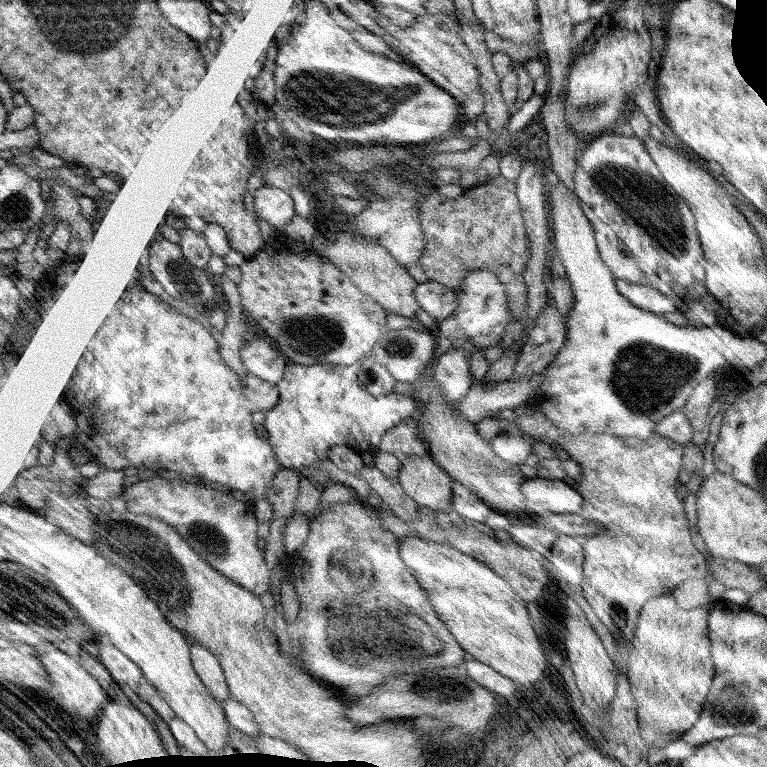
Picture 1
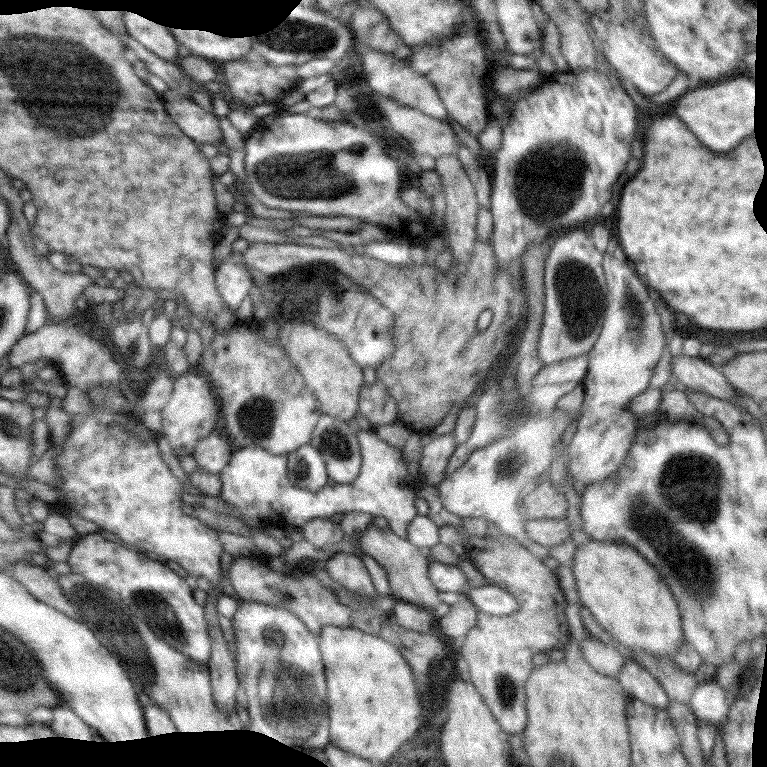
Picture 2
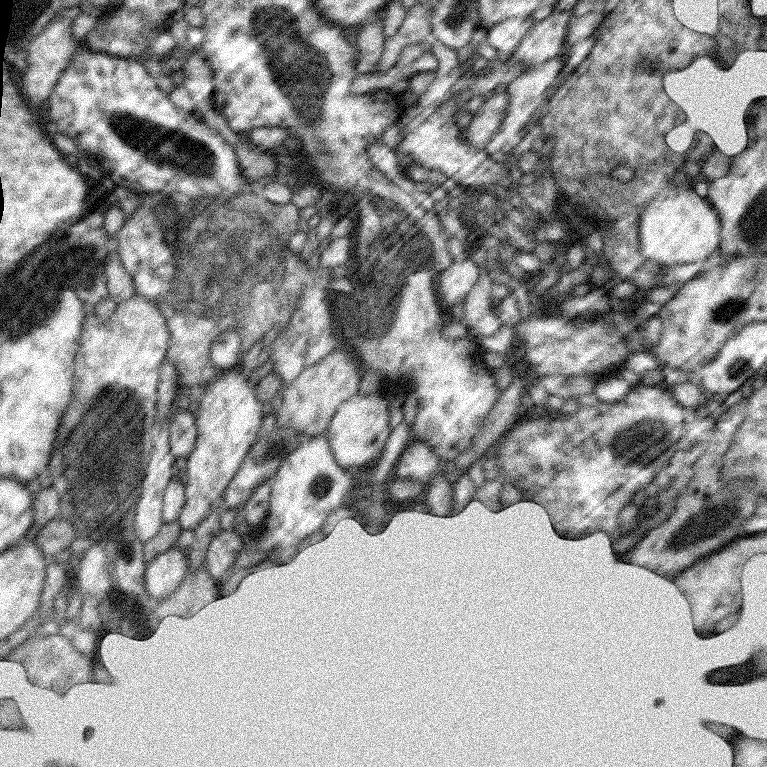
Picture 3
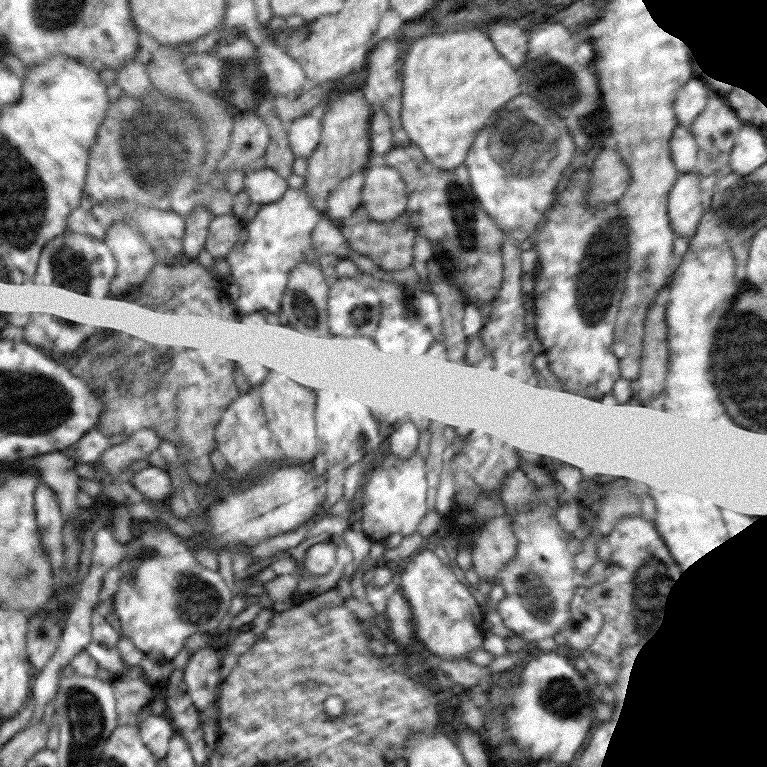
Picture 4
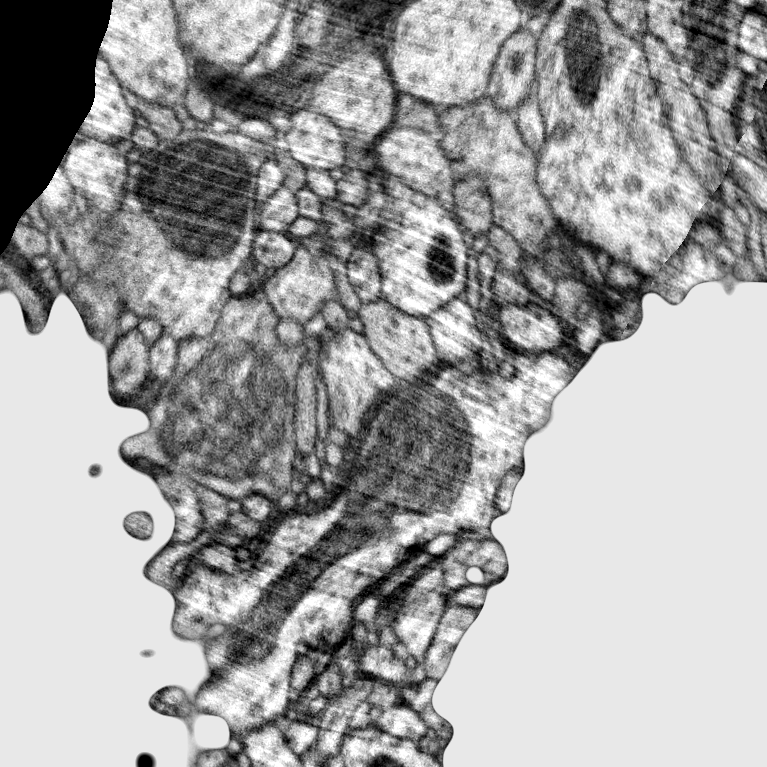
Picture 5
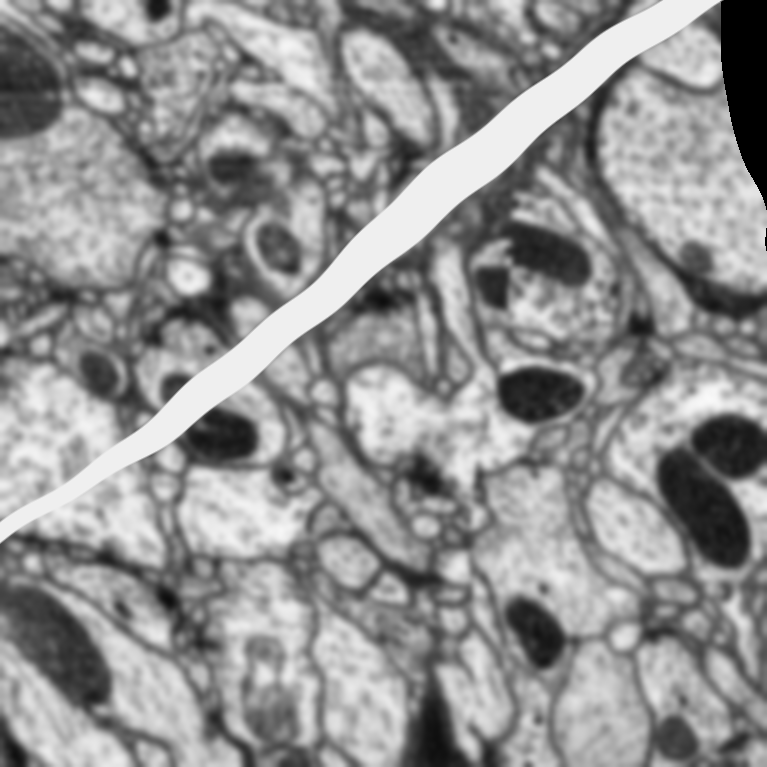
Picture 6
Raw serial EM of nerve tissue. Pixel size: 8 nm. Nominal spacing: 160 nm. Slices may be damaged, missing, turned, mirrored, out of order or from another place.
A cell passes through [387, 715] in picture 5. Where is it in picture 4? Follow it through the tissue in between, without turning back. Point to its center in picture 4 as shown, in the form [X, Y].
[158, 735]

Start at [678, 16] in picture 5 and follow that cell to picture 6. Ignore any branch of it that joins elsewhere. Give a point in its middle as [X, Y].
[152, 755]

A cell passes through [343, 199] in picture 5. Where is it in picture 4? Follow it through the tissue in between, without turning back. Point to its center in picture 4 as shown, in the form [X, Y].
[344, 201]

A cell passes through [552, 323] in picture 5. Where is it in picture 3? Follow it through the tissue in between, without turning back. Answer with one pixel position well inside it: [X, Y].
[417, 462]

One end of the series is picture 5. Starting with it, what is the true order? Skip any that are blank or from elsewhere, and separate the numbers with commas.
5, 3, 4, 2, 1, 6

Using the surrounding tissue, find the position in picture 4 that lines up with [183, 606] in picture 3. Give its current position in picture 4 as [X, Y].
[344, 120]

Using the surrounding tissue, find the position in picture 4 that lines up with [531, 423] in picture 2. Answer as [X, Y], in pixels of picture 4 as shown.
[139, 205]

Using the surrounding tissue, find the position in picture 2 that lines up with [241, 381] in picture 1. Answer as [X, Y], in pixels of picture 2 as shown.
[169, 466]

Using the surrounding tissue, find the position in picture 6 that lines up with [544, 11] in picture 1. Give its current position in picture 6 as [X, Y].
[420, 75]

